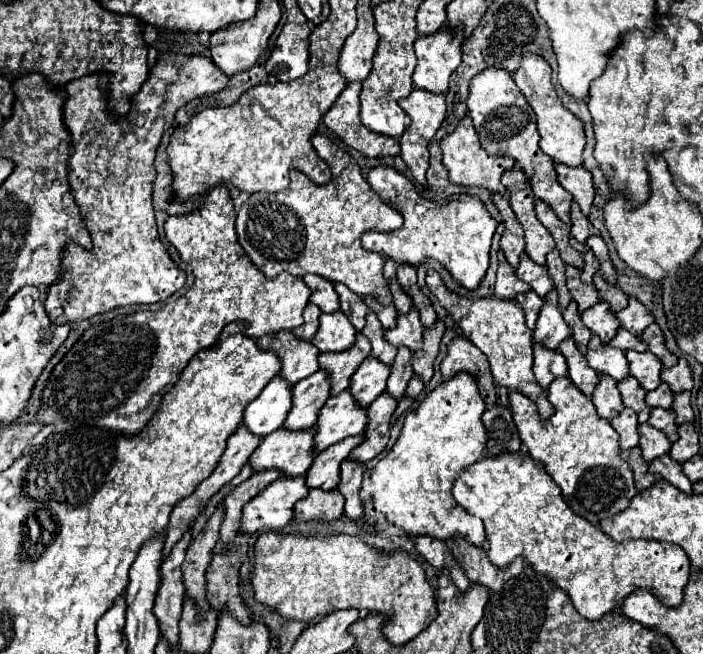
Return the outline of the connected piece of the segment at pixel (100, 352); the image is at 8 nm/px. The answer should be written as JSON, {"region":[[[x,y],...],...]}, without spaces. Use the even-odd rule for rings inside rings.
{"region":[[[216,186],[198,210],[190,214],[170,216],[164,222],[166,238],[178,248],[184,262],[192,266],[192,292],[186,292],[174,304],[166,304],[164,308],[160,308],[160,312],[142,310],[88,328],[84,336],[68,350],[62,362],[54,368],[48,380],[42,396],[42,408],[38,412],[38,420],[42,424],[52,424],[60,432],[78,428],[80,424],[92,424],[124,434],[138,434],[156,414],[162,396],[176,384],[180,372],[190,362],[190,358],[200,350],[214,346],[226,324],[248,322],[248,336],[260,338],[278,330],[298,328],[304,322],[302,312],[308,304],[310,288],[306,288],[302,278],[296,278],[292,274],[282,272],[278,278],[272,280],[266,278],[260,268],[254,268],[254,264],[250,264],[246,252],[242,252],[242,246],[236,240],[234,222],[236,210],[226,186]]]}

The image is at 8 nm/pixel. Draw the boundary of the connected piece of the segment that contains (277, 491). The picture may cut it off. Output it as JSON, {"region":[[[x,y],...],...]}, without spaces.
{"region":[[[286,476],[272,482],[254,500],[244,506],[242,532],[254,534],[258,530],[280,530],[292,520],[292,508],[298,500],[308,496],[306,476]]]}

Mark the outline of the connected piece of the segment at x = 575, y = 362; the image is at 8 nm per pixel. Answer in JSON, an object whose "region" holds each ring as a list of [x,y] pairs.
{"region":[[[568,336],[562,344],[560,344],[560,352],[566,356],[568,362],[568,378],[574,382],[574,386],[578,390],[582,390],[586,396],[592,396],[596,384],[598,384],[598,374],[596,370],[592,370],[586,362],[586,358],[578,352],[574,338]]]}

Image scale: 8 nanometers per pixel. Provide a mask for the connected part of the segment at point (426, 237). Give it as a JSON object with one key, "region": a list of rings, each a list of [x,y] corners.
{"region":[[[374,166],[368,172],[368,182],[386,204],[394,206],[404,216],[404,224],[394,232],[367,231],[361,237],[366,250],[380,252],[398,264],[420,264],[428,258],[440,260],[448,272],[468,290],[474,290],[484,278],[490,264],[490,242],[498,222],[490,216],[486,206],[474,196],[448,196],[444,200],[426,200],[416,186],[392,166]]]}

